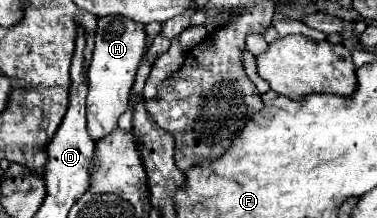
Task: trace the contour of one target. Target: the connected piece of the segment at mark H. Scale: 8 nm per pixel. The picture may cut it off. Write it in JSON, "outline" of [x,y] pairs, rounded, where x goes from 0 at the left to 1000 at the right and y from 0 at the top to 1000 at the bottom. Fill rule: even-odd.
{"outline":[[[268,78],[257,87],[252,234],[231,326],[236,436],[231,436],[231,592],[257,647],[310,583],[316,528],[337,500],[342,427],[358,381],[369,289],[390,225],[390,142],[379,106],[342,96],[342,78]]]}

